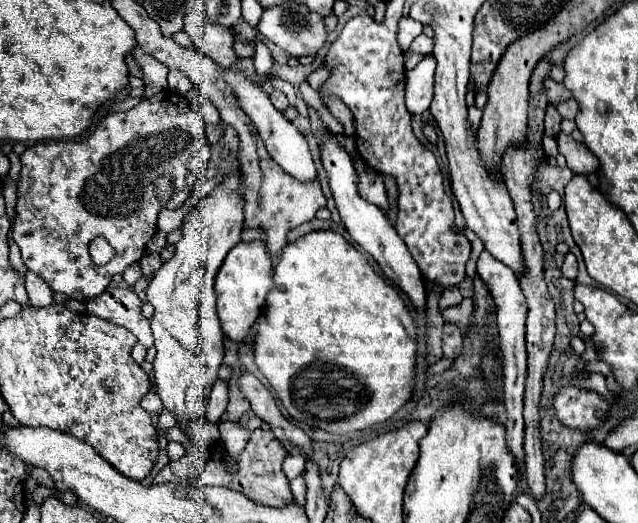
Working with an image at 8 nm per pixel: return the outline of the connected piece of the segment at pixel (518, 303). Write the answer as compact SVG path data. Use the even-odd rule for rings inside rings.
M483 251L477 261L477 275L489 289L495 305L497 305L497 327L501 335L501 353L503 353L503 403L507 407L507 441L517 457L523 461L523 391L525 391L525 377L527 377L527 351L526 351L526 317L527 301L523 291L519 289L519 281L509 267L501 261L493 259L489 251Z

